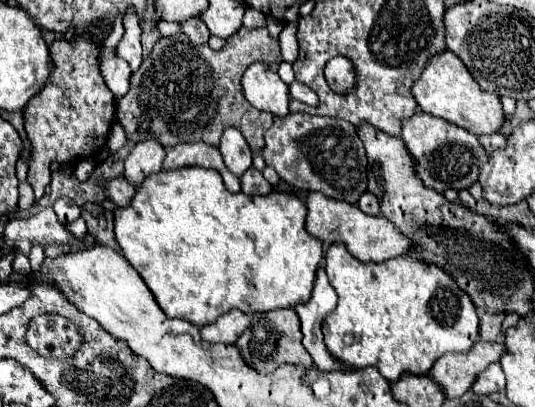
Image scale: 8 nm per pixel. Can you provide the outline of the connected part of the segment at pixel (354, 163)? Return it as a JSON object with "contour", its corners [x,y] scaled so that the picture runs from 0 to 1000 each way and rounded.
{"contour":[[[536,280],[533,290],[514,285],[510,310],[495,324],[495,364],[492,393],[499,408],[514,413],[525,442],[563,467],[593,467],[611,486],[645,491],[664,501],[686,457],[686,383],[679,349],[667,334],[667,314],[656,300],[634,290],[581,285],[581,280]]]}

